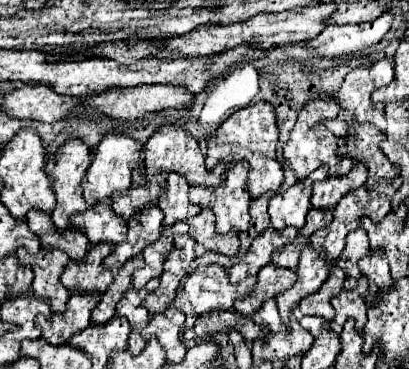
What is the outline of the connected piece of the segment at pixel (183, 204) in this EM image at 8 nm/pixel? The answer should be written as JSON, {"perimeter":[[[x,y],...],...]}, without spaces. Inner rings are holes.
{"perimeter":[[[177,172],[167,174],[165,192],[159,198],[159,208],[165,214],[165,218],[163,218],[165,226],[171,226],[177,220],[185,220],[187,216],[195,216],[201,212],[199,206],[189,202],[187,190],[189,190],[189,184],[181,174],[177,174]]]}

